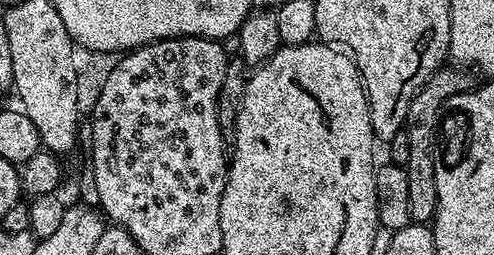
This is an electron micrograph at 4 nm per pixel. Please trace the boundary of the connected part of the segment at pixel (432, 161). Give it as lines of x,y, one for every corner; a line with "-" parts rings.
449,65
442,66
440,71
435,72
422,85
419,93
415,93
415,97
407,109
403,134
409,142
409,160
403,166
407,173
407,182
409,182
411,217
414,224
425,223
425,225
429,225
433,222
433,214
437,211
435,169
439,166
439,159
437,159
437,127
439,131
443,123
442,115
446,110
447,101
452,100
454,95
470,90
474,86
475,80
469,75
472,74
461,69
454,69

